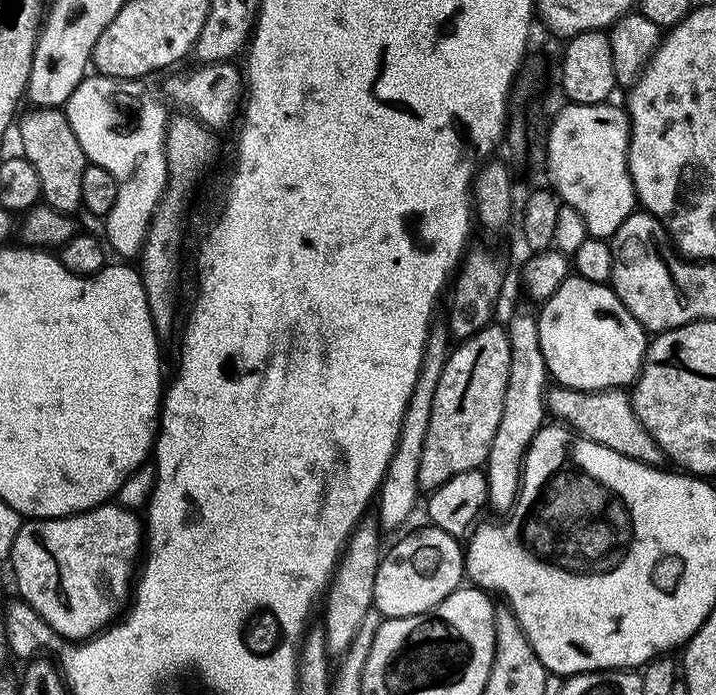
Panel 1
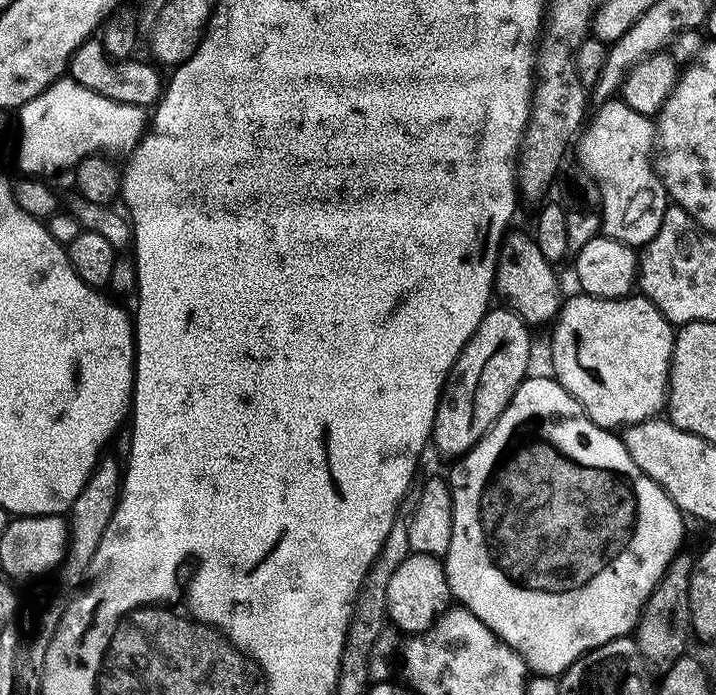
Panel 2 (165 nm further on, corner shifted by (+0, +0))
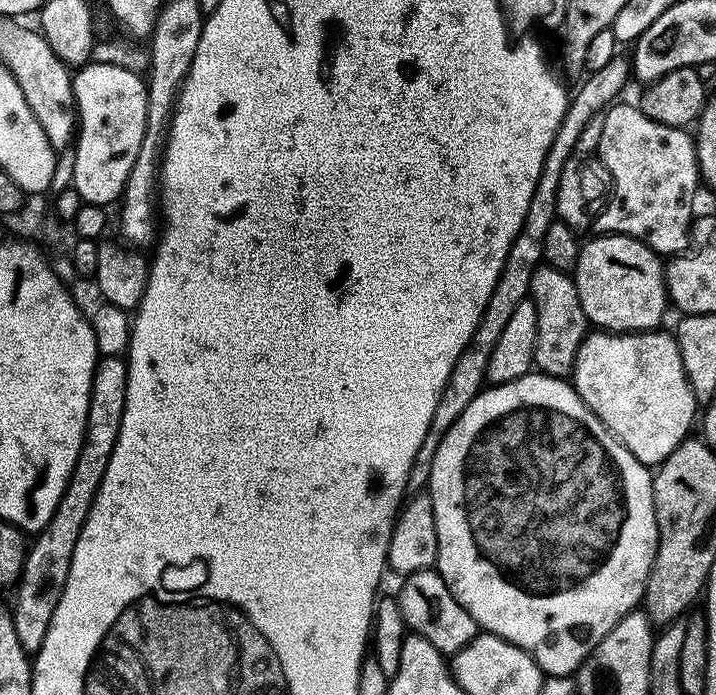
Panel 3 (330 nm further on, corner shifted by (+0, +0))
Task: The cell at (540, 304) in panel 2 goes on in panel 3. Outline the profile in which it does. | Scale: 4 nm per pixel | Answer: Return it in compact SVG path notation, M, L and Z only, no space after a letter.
M541 266L534 274L530 300L538 314L535 367L546 376L571 377L576 371L580 347L590 335L590 325L580 305L575 279L557 268Z

